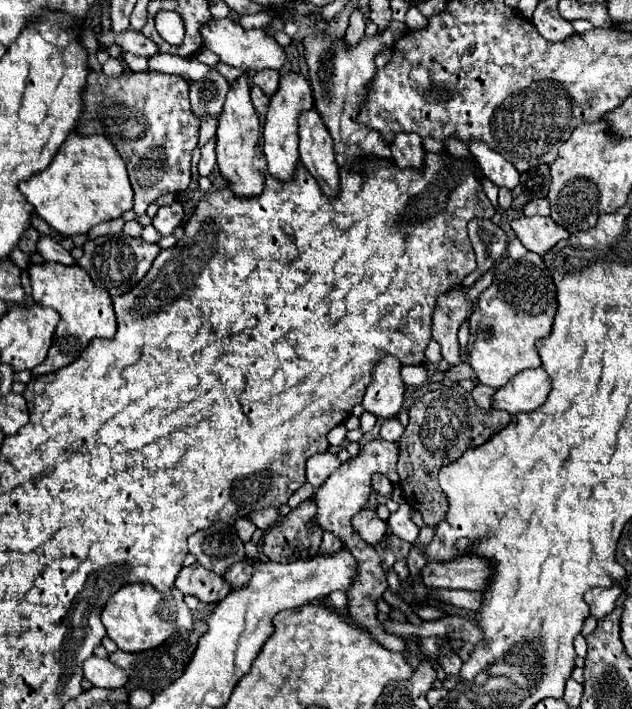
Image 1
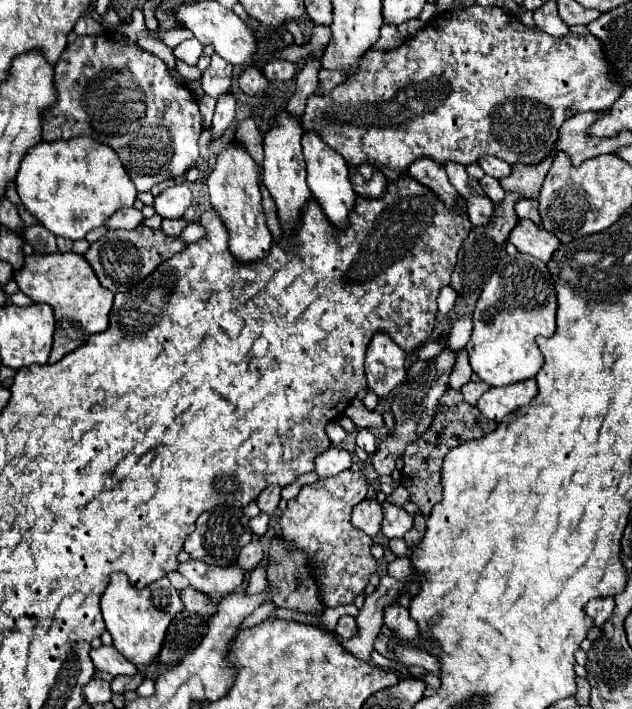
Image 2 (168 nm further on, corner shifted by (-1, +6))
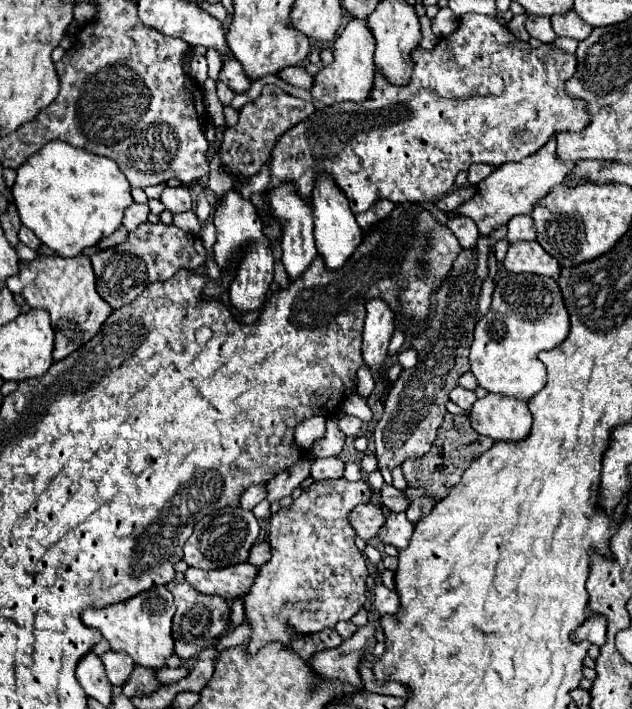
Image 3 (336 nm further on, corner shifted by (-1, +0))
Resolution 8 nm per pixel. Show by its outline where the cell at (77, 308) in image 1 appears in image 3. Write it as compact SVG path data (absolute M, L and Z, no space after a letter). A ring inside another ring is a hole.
M37 255L30 262L19 262L19 272L8 278L8 288L14 294L20 294L30 308L44 308L50 312L52 328L56 330L54 342L54 362L66 358L68 354L76 352L82 344L92 340L106 318L112 314L108 302L100 298L96 292L94 270L88 256L76 258L62 258L62 256Z

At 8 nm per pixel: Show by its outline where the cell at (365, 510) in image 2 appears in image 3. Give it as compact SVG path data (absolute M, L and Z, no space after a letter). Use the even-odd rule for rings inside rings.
M368 502L368 504L360 504L356 506L350 516L348 516L352 528L356 530L356 534L360 538L364 538L366 542L374 540L378 536L378 530L382 528L384 524L384 514L380 510L380 506Z

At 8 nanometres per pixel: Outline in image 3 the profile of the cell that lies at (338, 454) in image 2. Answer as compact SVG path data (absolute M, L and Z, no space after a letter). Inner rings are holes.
M338 456L330 458L314 458L312 462L312 478L314 480L328 480L328 478L340 478L344 474L344 460Z

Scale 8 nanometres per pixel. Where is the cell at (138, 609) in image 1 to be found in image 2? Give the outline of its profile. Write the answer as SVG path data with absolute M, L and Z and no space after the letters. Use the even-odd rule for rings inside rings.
M114 572L108 576L106 590L100 596L100 610L106 630L112 634L114 648L132 664L148 666L158 656L172 618L182 610L182 600L168 578L160 578L150 586L136 590L130 586L126 574Z

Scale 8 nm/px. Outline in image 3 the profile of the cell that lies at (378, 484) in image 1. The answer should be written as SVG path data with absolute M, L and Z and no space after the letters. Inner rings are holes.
M506 226L496 228L496 232L488 236L478 236L476 252L460 252L448 272L446 280L436 292L436 314L432 316L426 330L422 330L412 348L418 350L418 364L412 370L402 370L400 378L388 392L384 402L384 416L376 424L376 460L378 468L396 468L408 458L418 458L428 452L428 448L436 440L436 432L446 414L446 402L456 388L458 378L470 370L468 350L472 344L472 332L476 326L476 308L478 294L482 290L484 280L488 278L488 256L498 240L506 238Z

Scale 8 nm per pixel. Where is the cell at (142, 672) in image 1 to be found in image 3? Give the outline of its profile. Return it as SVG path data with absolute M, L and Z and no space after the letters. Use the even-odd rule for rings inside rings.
M168 582L166 588L174 594L174 602L176 602L176 616L174 616L174 624L172 624L172 638L174 638L174 652L182 658L182 660L190 660L196 654L200 654L206 646L214 644L214 640L224 632L226 620L230 616L230 608L226 604L224 598L220 596L206 596L200 594L198 590L194 590L188 582Z

